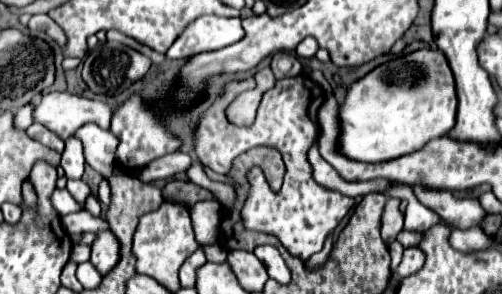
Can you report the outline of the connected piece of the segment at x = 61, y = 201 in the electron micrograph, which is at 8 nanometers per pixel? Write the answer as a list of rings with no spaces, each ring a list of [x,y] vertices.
[[[56,188],[50,200],[52,200],[52,206],[54,206],[54,210],[58,212],[60,218],[64,218],[64,216],[80,210],[80,204],[72,198],[72,194],[70,194],[66,188],[64,188],[64,190],[58,190],[58,188]]]

